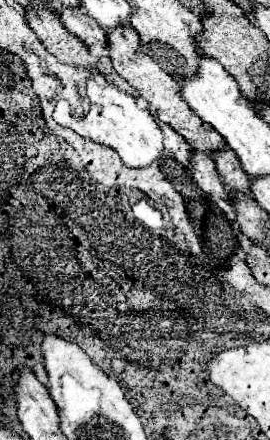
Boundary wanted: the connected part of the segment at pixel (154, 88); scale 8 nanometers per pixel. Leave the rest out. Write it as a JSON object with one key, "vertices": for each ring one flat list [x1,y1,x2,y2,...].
{"vertices":[[121,27,121,29,115,29,115,31,109,31,107,33,107,39,109,39,109,55,111,55,111,61,113,61,113,67,115,71,125,79,129,81,137,91,139,95,149,103,149,111,163,123,167,123,169,127,173,127,179,135,185,137,185,141,197,149,197,151,203,151,203,153,215,153,217,149,225,149,227,143,223,141,223,137,205,121,201,121,193,111,191,107,187,107,185,99,179,95,179,83,167,75,153,59,149,59,143,51,141,51,141,43,139,43,139,35,131,29,131,27]]}

